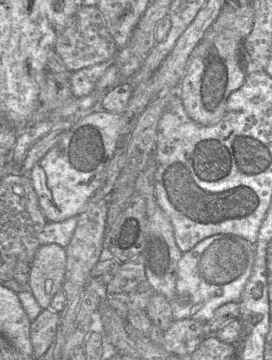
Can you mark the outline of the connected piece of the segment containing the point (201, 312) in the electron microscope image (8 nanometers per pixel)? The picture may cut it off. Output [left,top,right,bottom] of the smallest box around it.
[170,233,256,322]

